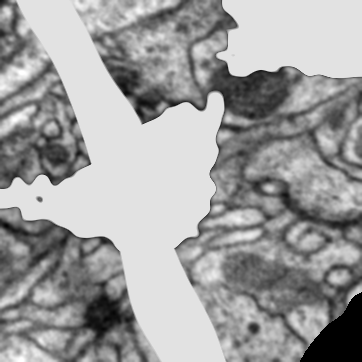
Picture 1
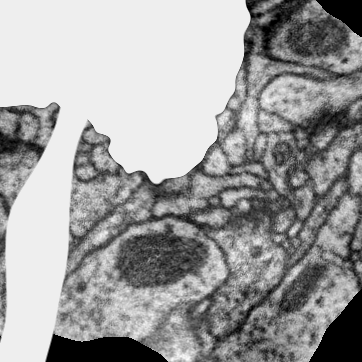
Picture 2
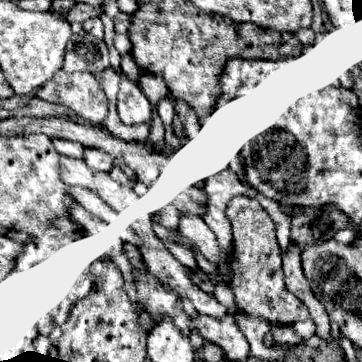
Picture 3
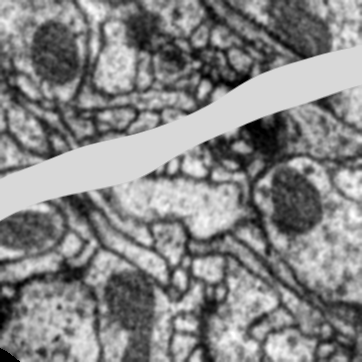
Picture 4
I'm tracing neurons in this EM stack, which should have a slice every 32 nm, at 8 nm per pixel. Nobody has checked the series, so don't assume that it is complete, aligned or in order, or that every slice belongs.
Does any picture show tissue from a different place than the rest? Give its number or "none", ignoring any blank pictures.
none

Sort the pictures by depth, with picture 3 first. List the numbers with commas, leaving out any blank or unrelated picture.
3, 1, 2, 4

